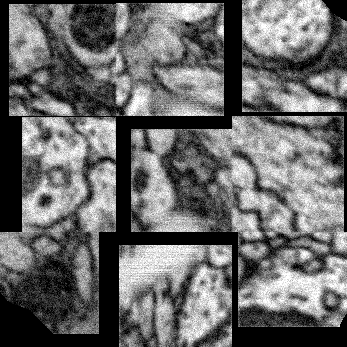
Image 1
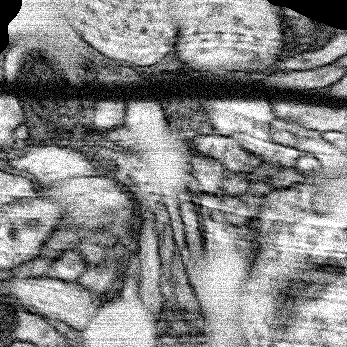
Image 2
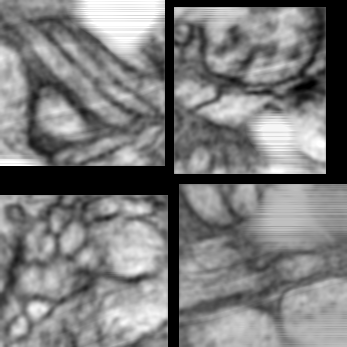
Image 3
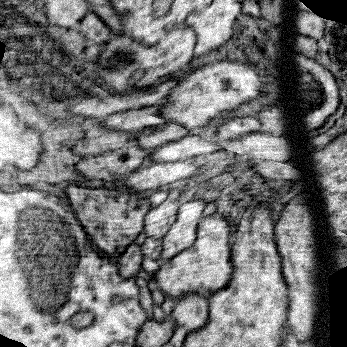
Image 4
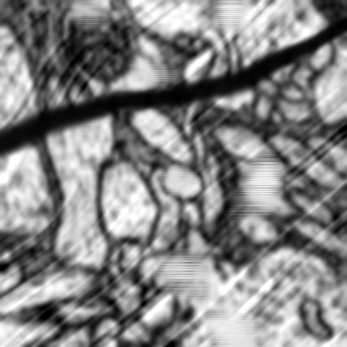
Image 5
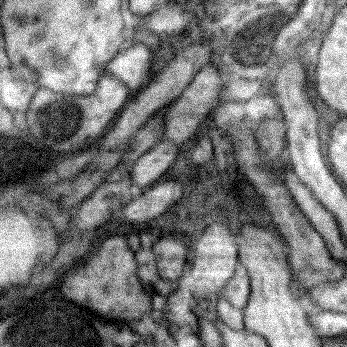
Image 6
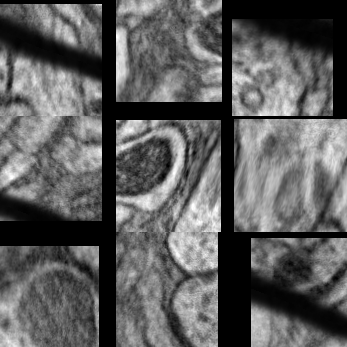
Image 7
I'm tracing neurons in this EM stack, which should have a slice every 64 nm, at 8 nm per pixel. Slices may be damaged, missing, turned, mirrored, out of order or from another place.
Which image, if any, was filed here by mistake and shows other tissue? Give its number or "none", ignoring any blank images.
none

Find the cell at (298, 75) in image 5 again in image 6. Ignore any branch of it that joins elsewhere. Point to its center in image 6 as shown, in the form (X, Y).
(16, 94)

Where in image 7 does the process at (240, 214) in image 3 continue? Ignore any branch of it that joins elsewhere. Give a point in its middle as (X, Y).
(210, 97)

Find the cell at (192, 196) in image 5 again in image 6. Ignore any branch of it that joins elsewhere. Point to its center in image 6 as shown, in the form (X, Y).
(147, 272)

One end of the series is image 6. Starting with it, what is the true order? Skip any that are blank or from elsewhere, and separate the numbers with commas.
6, 7, 4, 1, 2, 3, 5

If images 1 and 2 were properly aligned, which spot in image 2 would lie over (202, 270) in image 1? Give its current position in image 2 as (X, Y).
(205, 203)

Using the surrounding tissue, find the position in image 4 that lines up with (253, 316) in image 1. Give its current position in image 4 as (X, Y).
(67, 257)

